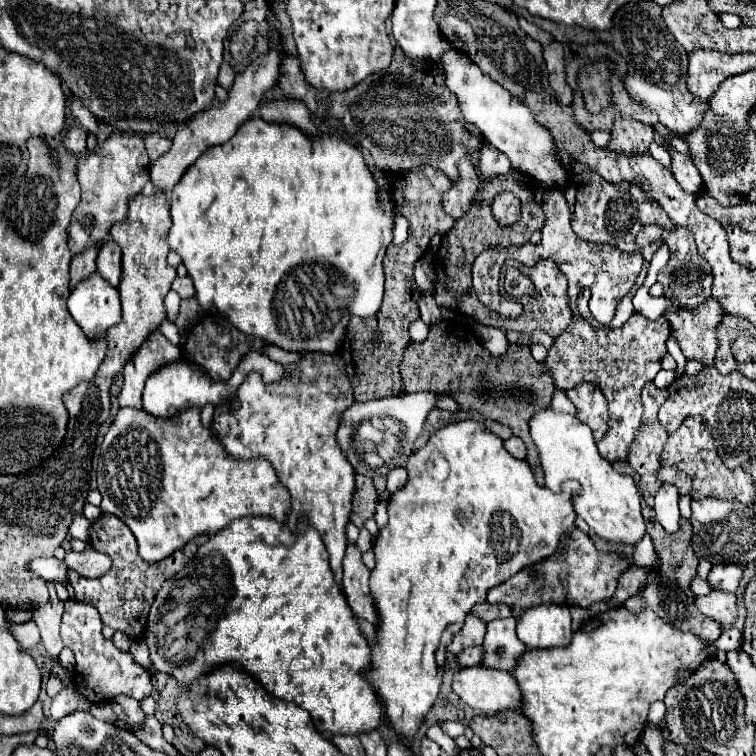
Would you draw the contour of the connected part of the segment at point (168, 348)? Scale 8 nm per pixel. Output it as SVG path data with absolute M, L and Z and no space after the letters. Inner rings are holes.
M153 331L123 367L123 387L117 395L119 407L142 408L141 393L145 379L165 363L181 359L181 349Z

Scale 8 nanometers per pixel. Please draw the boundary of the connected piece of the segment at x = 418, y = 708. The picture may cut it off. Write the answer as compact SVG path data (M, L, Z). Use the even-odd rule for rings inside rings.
M459 421L453 425L447 425L443 429L439 429L435 435L429 437L427 445L417 449L409 461L407 461L407 483L403 489L399 489L397 493L391 495L387 511L389 511L389 523L379 531L375 543L373 543L373 553L375 553L375 569L371 571L371 587L373 587L373 599L377 603L377 611L381 611L381 627L377 627L377 645L371 647L371 669L367 671L367 679L373 683L377 695L381 697L383 707L387 709L387 715L393 723L393 727L403 733L405 737L413 737L419 727L425 721L427 711L431 709L431 705L437 699L439 693L439 685L441 685L441 675L443 675L443 667L445 667L445 659L447 659L447 645L451 643L453 635L457 631L461 631L467 613L471 613L471 609L477 603L483 603L487 597L487 591L503 581L507 581L509 577L513 577L517 571L521 571L527 565L539 563L541 559L557 553L559 549L559 541L561 535L569 529L575 527L575 511L573 511L573 503L569 499L569 489L561 491L561 493L551 493L551 489L547 487L539 487L535 483L533 471L527 465L527 461L515 459L511 457L511 453L505 449L503 439L499 439L495 433L491 433L487 427L483 427L483 423L479 421Z

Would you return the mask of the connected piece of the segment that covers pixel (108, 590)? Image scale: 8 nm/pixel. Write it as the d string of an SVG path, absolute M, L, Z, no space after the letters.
M101 513L89 529L89 541L95 551L109 555L113 565L105 575L101 575L97 579L87 579L87 577L77 575L75 571L69 571L69 583L75 591L75 599L97 607L105 625L139 639L145 631L145 619L147 619L149 607L151 607L157 591L161 589L161 585L167 579L171 579L177 571L181 571L185 567L185 563L189 563L189 559L193 559L193 555L195 555L197 547L203 543L203 539L205 537L189 541L183 549L177 549L173 555L165 557L159 563L145 563L139 557L137 541L135 541L135 535L131 533L131 529L115 515Z

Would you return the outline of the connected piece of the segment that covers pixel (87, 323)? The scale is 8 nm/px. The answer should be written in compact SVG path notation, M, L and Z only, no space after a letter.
M97 271L75 285L67 307L75 323L89 337L101 337L109 327L121 321L119 291Z

